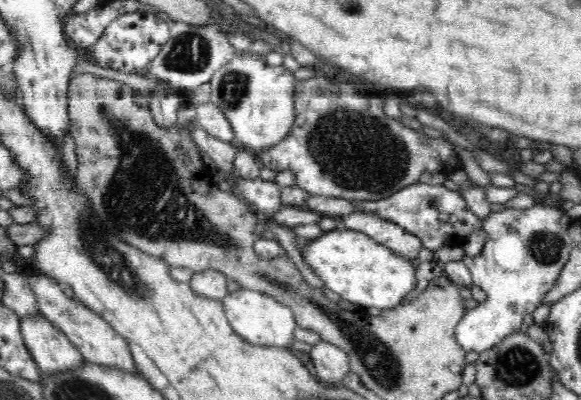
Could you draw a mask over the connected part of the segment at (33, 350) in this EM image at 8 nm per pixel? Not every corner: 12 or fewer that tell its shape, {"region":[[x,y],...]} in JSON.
{"region":[[44,315],[19,322],[43,375],[84,363],[79,349]]}

